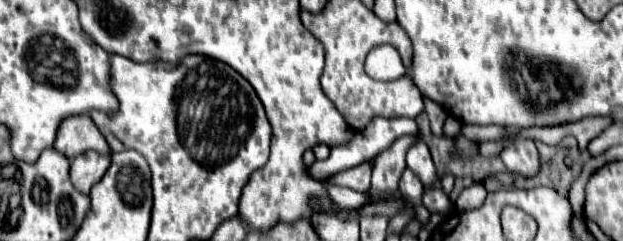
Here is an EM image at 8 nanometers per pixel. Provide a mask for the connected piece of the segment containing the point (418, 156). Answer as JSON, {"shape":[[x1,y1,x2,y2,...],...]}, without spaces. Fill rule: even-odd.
{"shape":[[423,141,409,147,409,151,407,151,407,167,421,179,421,183,425,187,431,185,431,181,439,181,437,167,435,167,435,163,431,159,429,147]]}

